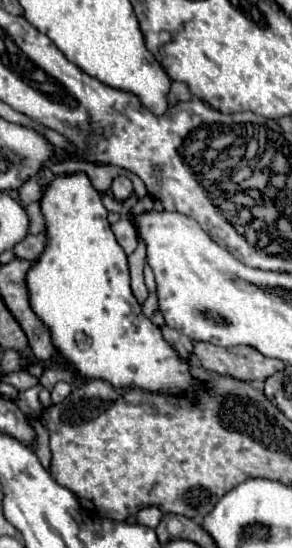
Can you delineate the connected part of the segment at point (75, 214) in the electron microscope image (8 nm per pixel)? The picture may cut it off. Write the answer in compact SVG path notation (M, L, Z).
M56 176L46 186L42 212L46 218L48 246L36 260L34 268L28 272L26 284L30 290L30 306L36 316L50 328L52 342L58 352L76 366L78 374L92 380L102 378L114 386L136 386L148 392L192 396L192 390L196 390L198 382L190 376L188 364L178 358L178 354L164 342L160 330L148 320L148 316L142 314L142 308L130 290L128 256L116 242L106 220L108 212L100 200L100 194L92 188L88 176Z

